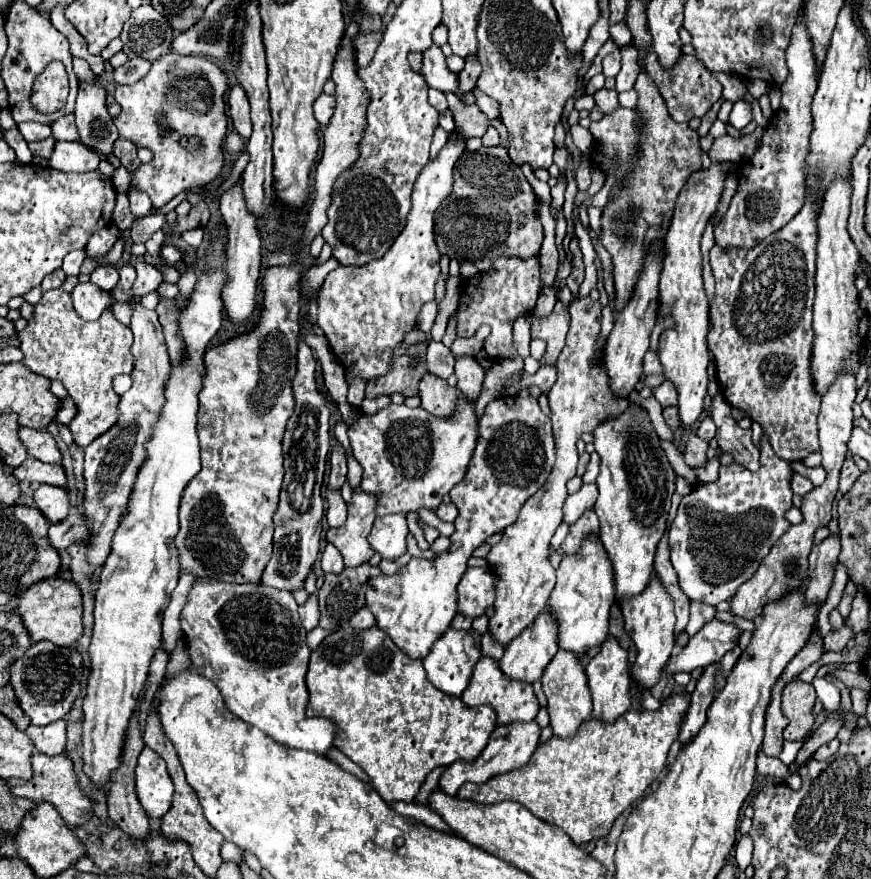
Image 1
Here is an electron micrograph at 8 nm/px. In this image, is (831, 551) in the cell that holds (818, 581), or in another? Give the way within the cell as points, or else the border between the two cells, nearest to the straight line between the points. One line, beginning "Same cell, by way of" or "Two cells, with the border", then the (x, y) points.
Same cell, by way of (827, 560)

